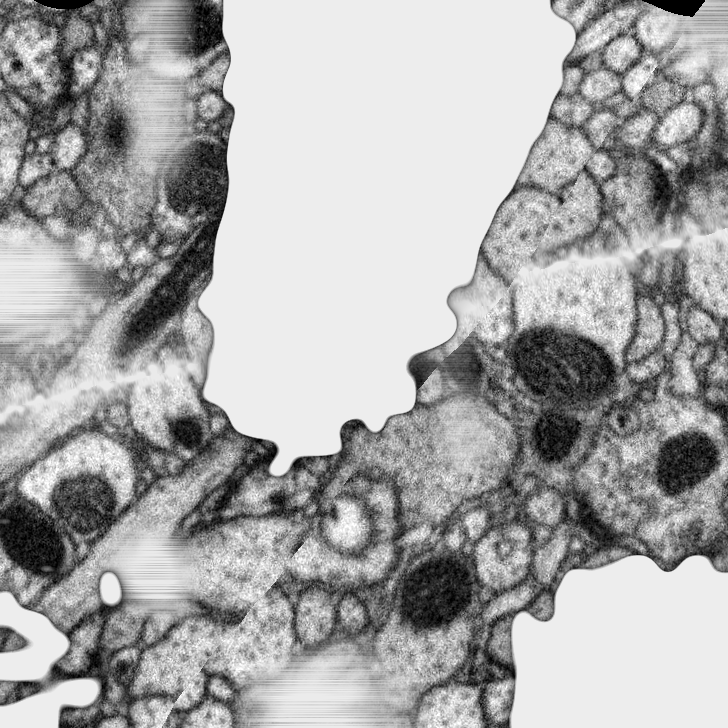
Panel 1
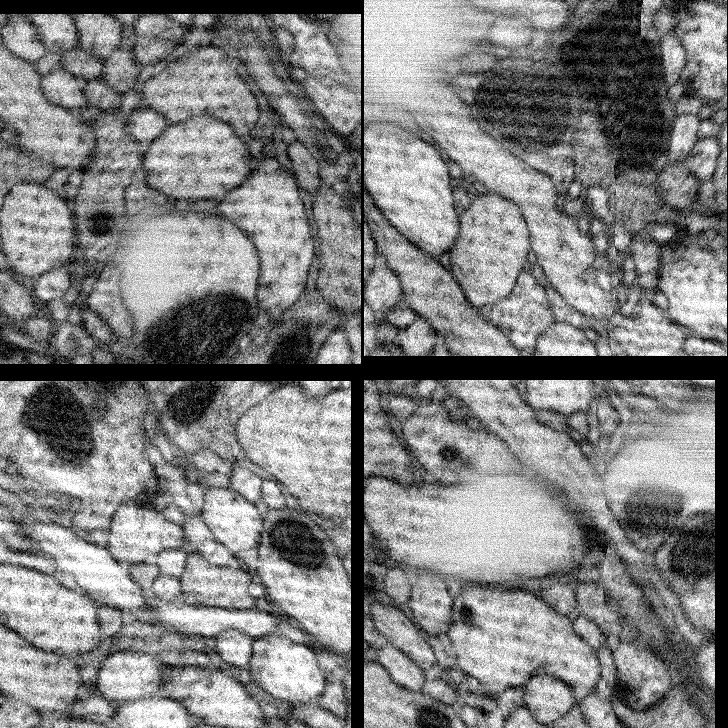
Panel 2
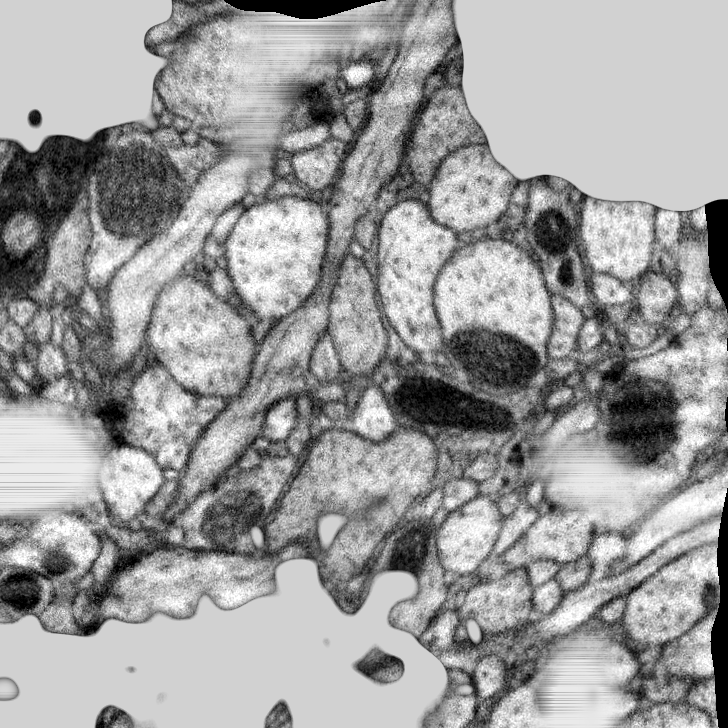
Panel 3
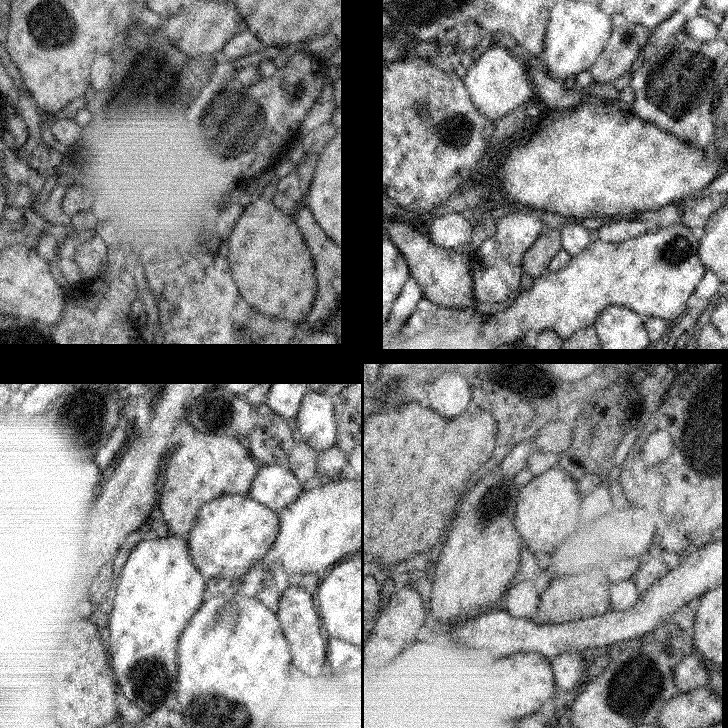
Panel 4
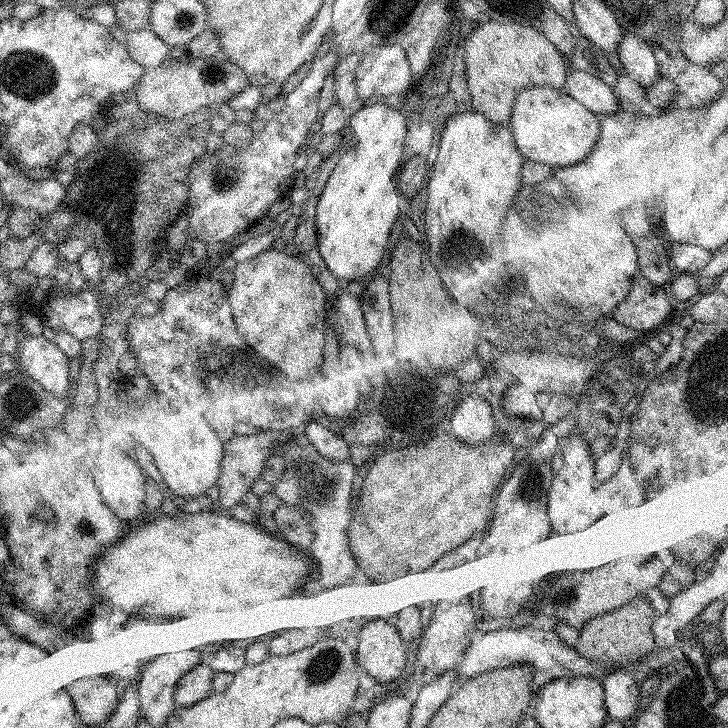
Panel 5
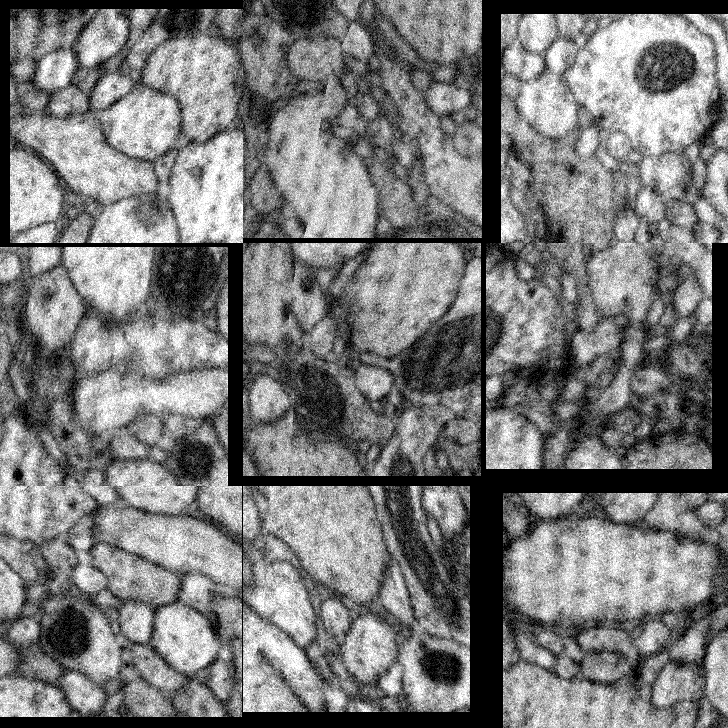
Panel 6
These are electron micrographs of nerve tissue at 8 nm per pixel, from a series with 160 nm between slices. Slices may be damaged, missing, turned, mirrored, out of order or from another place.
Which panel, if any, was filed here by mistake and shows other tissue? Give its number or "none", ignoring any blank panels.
none

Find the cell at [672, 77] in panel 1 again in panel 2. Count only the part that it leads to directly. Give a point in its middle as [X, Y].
[57, 29]

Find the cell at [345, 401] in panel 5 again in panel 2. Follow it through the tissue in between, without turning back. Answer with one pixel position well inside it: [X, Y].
[421, 340]

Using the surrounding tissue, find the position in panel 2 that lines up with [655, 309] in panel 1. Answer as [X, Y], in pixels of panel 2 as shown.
[104, 274]

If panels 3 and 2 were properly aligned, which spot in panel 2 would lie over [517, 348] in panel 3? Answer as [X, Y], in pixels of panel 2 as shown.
[166, 325]

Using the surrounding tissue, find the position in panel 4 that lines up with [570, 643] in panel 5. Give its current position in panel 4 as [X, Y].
[527, 619]

